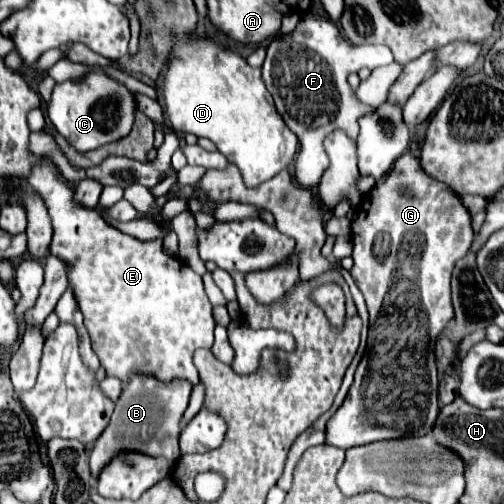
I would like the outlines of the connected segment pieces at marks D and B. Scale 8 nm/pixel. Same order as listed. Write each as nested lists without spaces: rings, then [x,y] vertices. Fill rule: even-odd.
[[[184,36],[180,38],[174,52],[170,54],[162,76],[164,76],[164,84],[162,84],[164,110],[170,126],[178,134],[190,132],[196,136],[210,138],[216,144],[218,152],[222,152],[228,158],[228,162],[238,166],[242,180],[248,188],[254,188],[260,182],[292,166],[294,154],[298,150],[298,138],[276,112],[272,96],[268,94],[260,78],[260,68],[248,66],[240,54],[234,54],[226,46],[216,44],[208,38],[196,40],[194,36]]]
[[[134,374],[132,382],[124,386],[124,392],[120,400],[116,402],[116,410],[112,414],[112,422],[106,426],[104,434],[94,444],[94,450],[90,454],[90,470],[92,478],[96,480],[98,474],[104,470],[104,466],[116,458],[120,452],[138,452],[152,458],[168,458],[178,460],[178,434],[180,434],[180,418],[188,406],[192,386],[190,382],[176,380],[176,382],[156,382],[156,378],[144,378]]]

